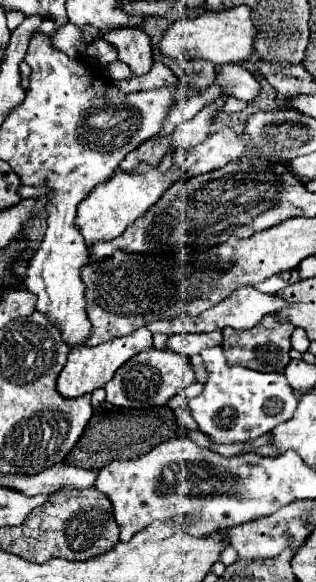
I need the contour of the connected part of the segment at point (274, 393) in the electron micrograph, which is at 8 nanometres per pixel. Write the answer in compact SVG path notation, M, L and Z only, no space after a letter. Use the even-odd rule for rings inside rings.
M221 345L205 349L201 357L209 371L209 381L205 383L203 393L189 401L189 409L199 431L209 435L213 443L249 441L273 431L279 423L293 417L297 397L283 373L259 373L247 367L229 367Z

